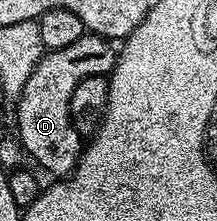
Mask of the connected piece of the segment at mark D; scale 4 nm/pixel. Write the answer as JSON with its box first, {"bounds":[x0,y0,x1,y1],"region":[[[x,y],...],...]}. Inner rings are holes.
{"bounds":[16,34,116,177],"region":[[[84,34],[80,41],[72,41],[65,49],[46,51],[42,60],[32,69],[32,77],[24,84],[24,93],[20,93],[18,110],[18,132],[16,138],[25,154],[35,159],[50,177],[65,177],[74,171],[78,158],[82,156],[83,136],[76,133],[70,116],[70,102],[76,85],[84,77],[97,75],[109,76],[114,69],[116,51],[111,40],[100,35]]]}

